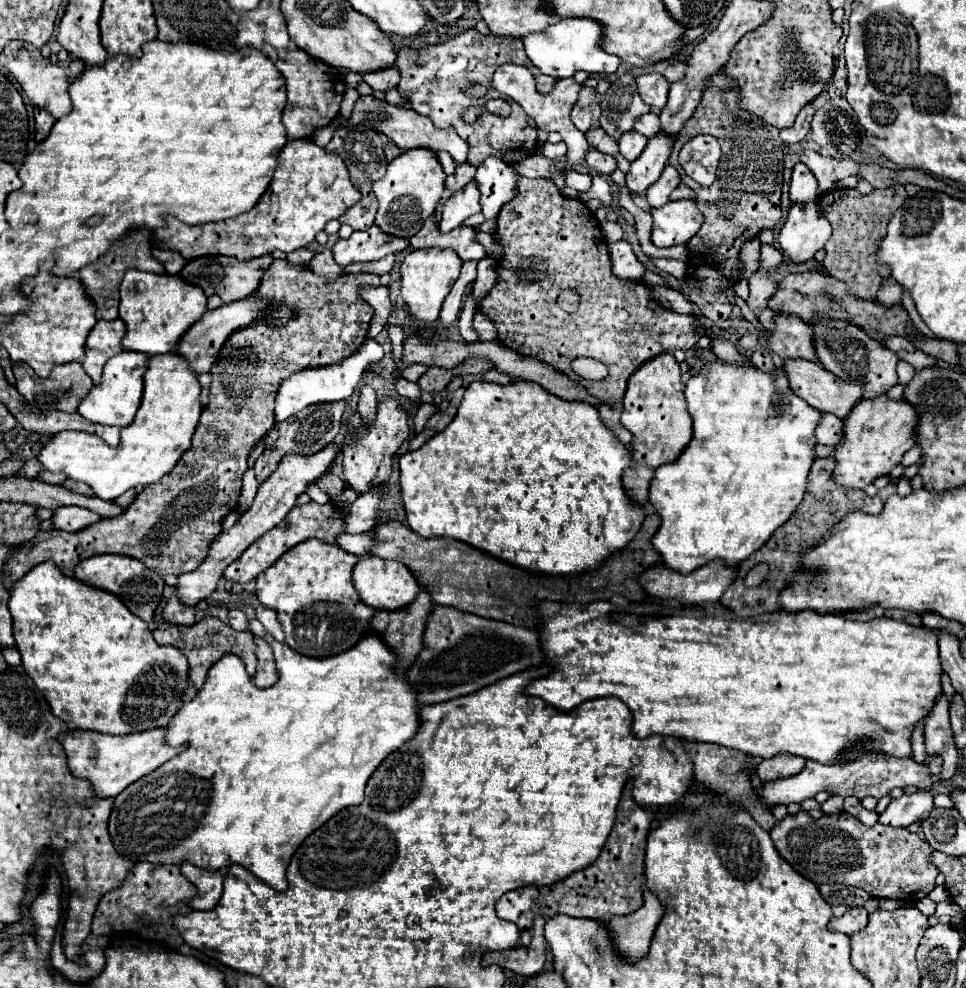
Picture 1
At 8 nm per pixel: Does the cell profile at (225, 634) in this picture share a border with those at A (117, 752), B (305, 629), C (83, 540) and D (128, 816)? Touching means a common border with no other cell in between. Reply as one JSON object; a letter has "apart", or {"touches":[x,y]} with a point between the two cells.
{"A":"apart","B":"apart","C":"apart","D":{"touches":[218,659]}}

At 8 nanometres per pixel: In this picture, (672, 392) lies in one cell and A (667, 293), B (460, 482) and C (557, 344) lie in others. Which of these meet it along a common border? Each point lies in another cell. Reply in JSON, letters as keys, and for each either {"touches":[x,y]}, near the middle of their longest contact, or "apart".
{"A":"apart","B":{"touches":[624,485]},"C":{"touches":[638,367]}}

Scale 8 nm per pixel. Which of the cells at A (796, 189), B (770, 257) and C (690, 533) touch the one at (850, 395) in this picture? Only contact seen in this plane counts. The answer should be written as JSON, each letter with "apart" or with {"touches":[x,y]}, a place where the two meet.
{"A":"apart","B":"apart","C":{"touches":[798,394]}}

